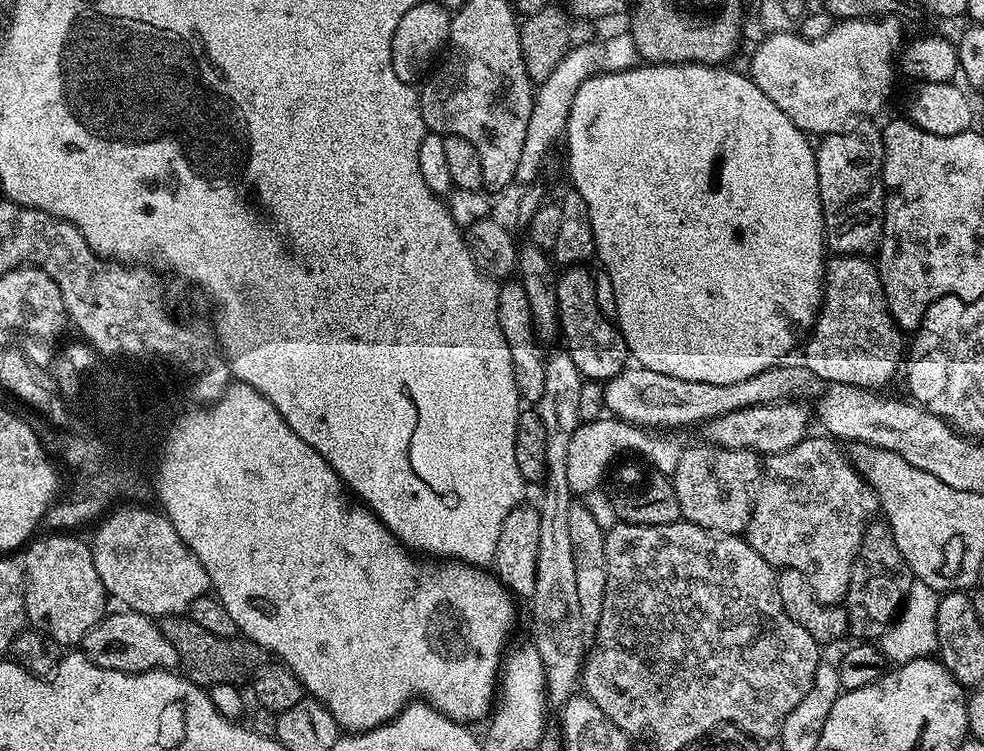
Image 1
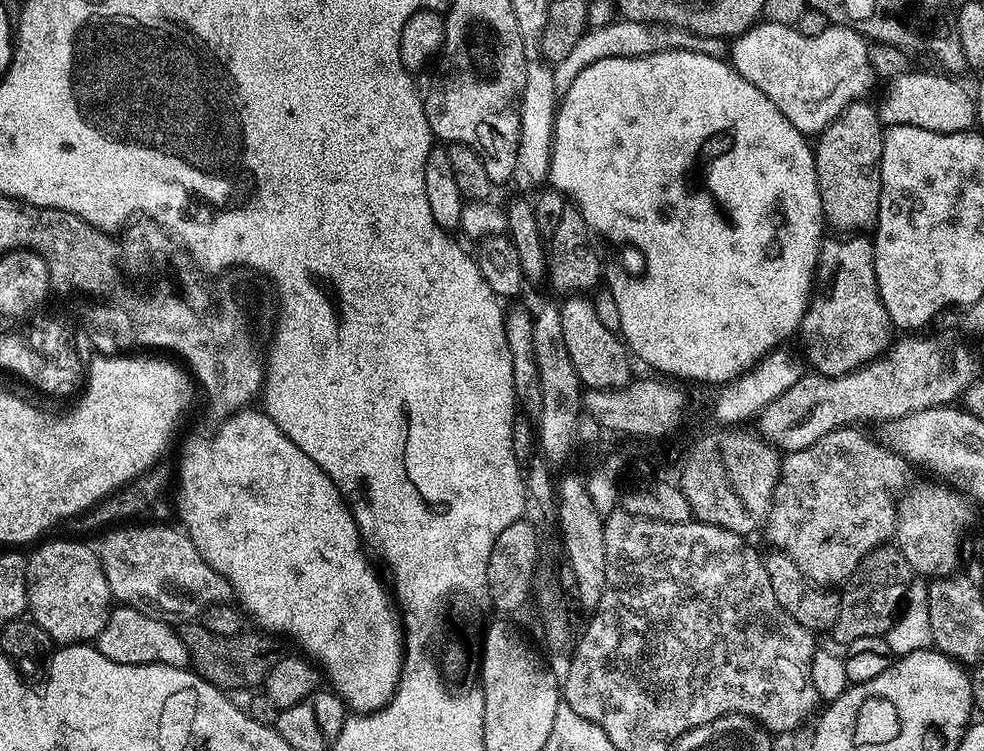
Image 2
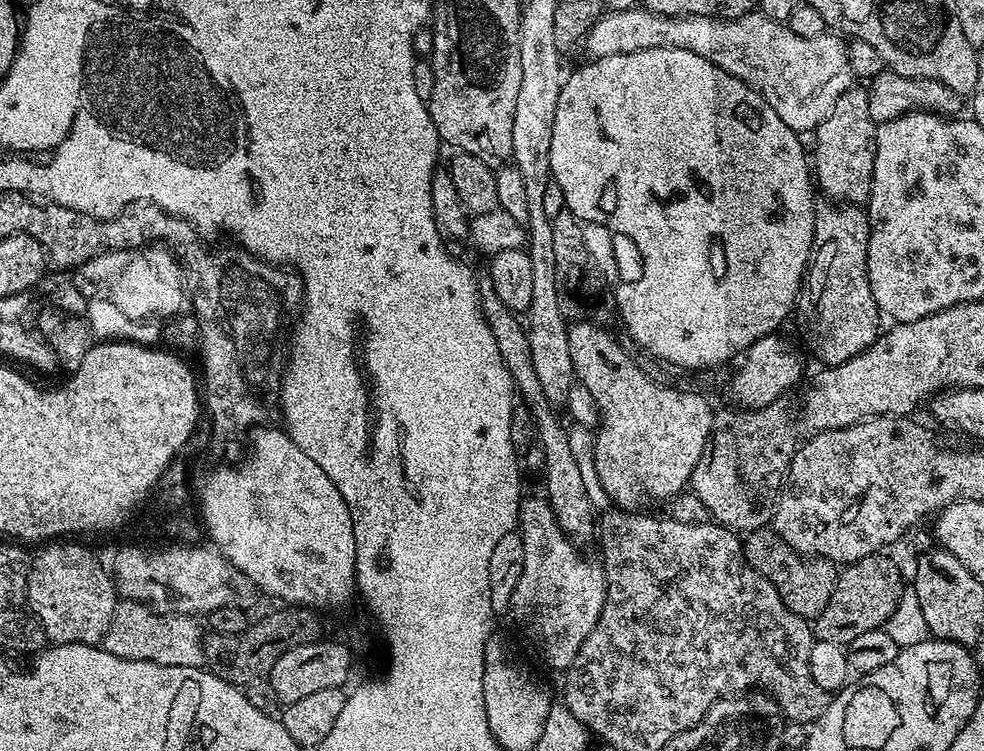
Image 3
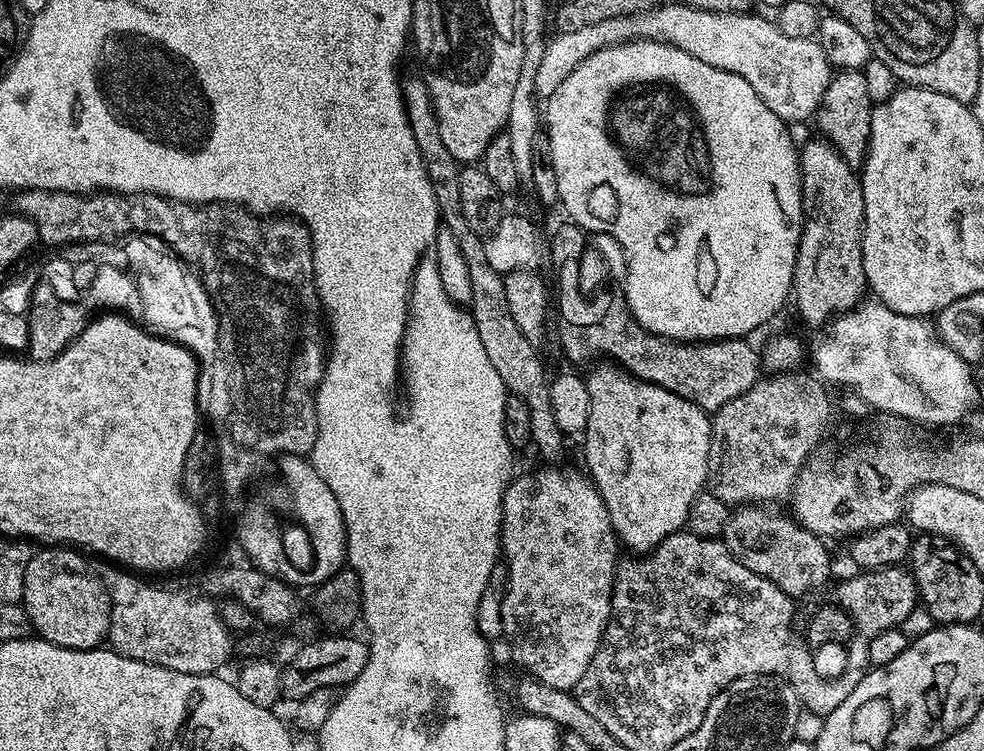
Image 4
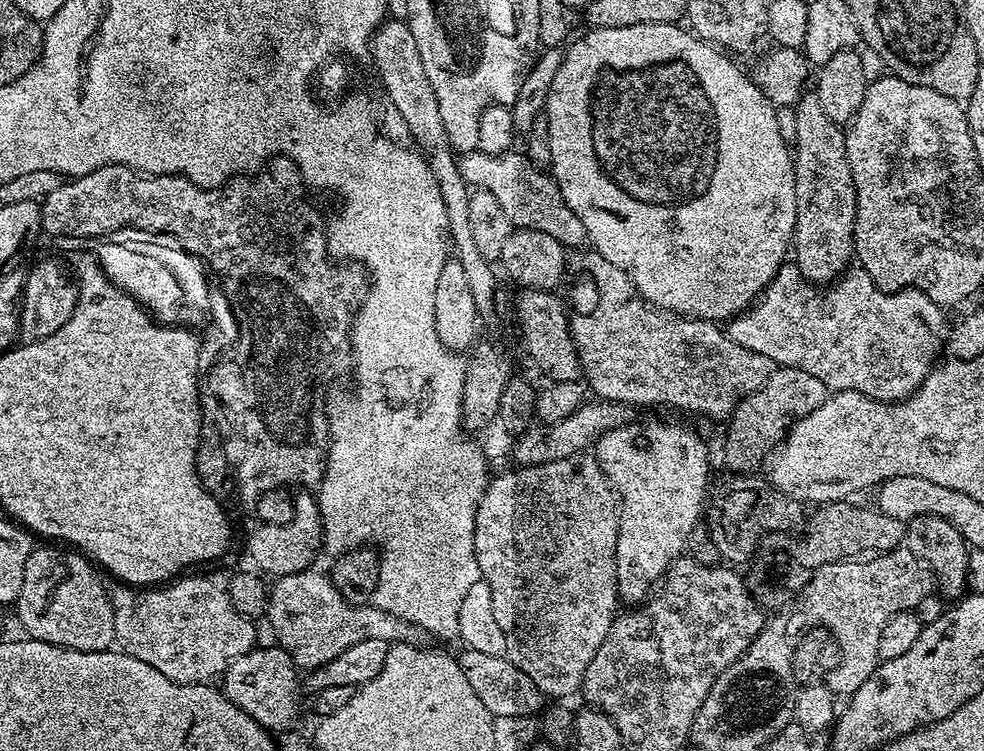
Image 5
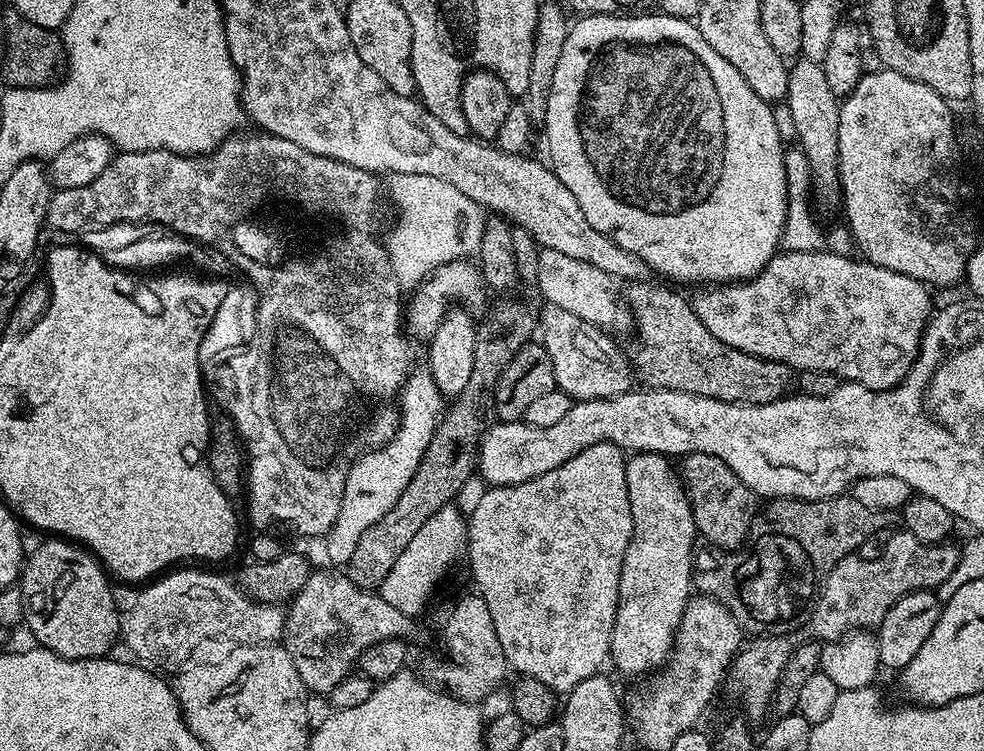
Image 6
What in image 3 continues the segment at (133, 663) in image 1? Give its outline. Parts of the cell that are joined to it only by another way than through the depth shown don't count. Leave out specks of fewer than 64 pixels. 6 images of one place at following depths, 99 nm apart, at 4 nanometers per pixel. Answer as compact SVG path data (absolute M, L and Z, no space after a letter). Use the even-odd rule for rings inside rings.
M121 599L116 605L110 630L105 634L102 646L118 658L154 662L162 666L190 666L196 670L204 664L202 631L196 623L190 616L167 616L137 600Z

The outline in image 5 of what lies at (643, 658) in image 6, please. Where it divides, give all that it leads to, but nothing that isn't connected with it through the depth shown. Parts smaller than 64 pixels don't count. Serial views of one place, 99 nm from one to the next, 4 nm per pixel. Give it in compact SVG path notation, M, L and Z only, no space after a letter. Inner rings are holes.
M648 420L645 424L625 422L619 428L612 428L596 441L594 455L602 466L604 477L612 484L620 509L616 543L616 595L623 603L624 600L628 603L625 605L639 606L653 595L654 589L668 575L669 568L685 555L691 532L701 523L709 495L708 448L703 438L684 424Z

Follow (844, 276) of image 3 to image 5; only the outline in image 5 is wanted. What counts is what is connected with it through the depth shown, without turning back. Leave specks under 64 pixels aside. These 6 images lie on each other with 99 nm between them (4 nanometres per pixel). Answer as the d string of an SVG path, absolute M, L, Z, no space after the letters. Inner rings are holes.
M805 91L794 107L798 118L798 136L794 143L792 165L796 203L794 263L800 275L811 284L827 286L839 280L854 260L854 174L850 174L850 158L846 158L845 129L827 117L815 91Z

